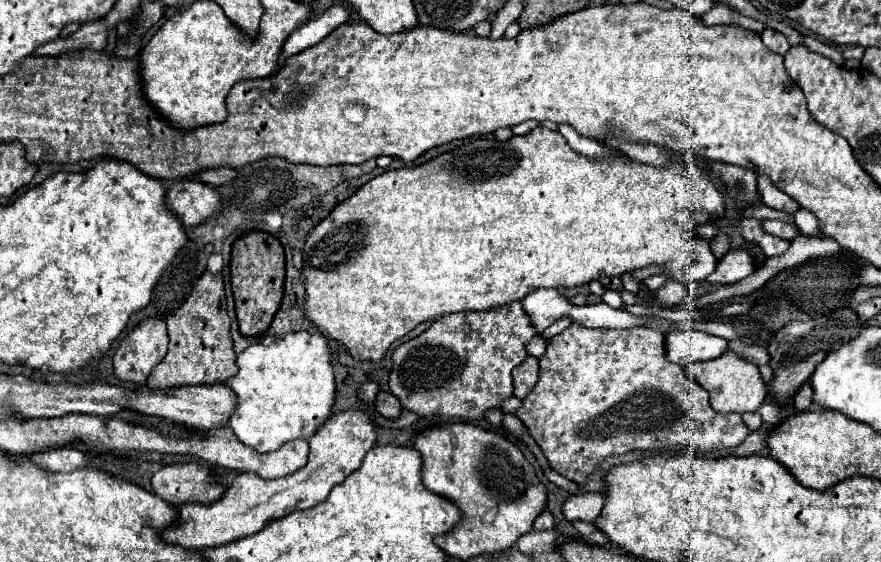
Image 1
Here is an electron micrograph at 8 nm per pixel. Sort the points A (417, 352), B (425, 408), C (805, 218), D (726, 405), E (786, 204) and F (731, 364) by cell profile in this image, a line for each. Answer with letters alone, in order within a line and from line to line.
A B
C
D F
E

